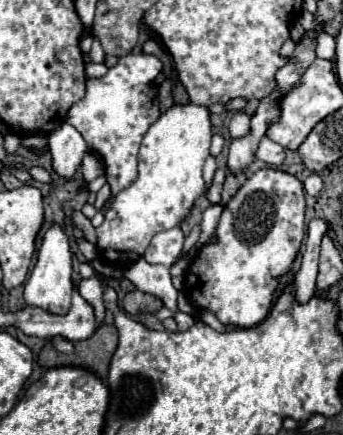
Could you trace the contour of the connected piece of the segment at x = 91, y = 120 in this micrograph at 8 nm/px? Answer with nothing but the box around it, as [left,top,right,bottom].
[66,53,162,199]

